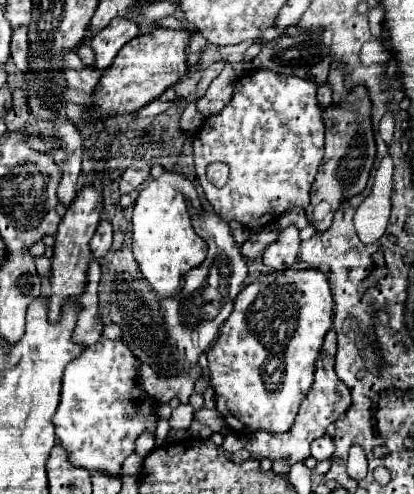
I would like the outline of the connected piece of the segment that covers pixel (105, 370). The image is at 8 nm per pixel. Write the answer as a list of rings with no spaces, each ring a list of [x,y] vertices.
[[[104,336],[66,366],[62,398],[52,424],[72,466],[120,478],[124,460],[136,450],[136,438],[156,430],[158,402],[142,388],[138,374],[140,364],[128,346]]]

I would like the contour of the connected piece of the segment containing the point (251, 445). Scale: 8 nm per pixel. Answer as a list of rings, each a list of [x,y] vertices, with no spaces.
[[[330,330],[326,334],[324,344],[322,344],[320,358],[316,360],[316,372],[314,372],[312,388],[308,390],[306,398],[300,402],[300,410],[298,410],[298,416],[296,416],[292,430],[284,433],[258,431],[256,434],[250,434],[246,440],[246,450],[250,450],[258,458],[270,458],[272,470],[280,476],[286,476],[290,472],[292,464],[304,462],[310,456],[310,444],[316,438],[324,436],[328,426],[332,422],[336,422],[350,406],[350,392],[334,372],[334,356],[336,356],[336,332]]]

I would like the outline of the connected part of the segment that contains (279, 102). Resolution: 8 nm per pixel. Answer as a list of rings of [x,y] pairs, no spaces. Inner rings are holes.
[[[254,70],[250,74],[240,76],[230,104],[220,114],[206,118],[200,132],[194,138],[194,166],[208,202],[218,202],[216,210],[224,214],[226,220],[236,220],[250,230],[258,230],[262,228],[262,224],[266,226],[274,222],[280,214],[284,214],[294,206],[308,208],[310,186],[316,178],[322,156],[324,156],[324,122],[316,100],[316,86],[312,86],[312,82],[308,80],[276,74],[270,70]],[[214,160],[222,160],[230,168],[230,178],[224,188],[216,188],[206,178],[206,166]]]

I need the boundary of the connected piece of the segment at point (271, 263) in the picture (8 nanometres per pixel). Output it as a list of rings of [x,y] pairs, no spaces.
[[[288,226],[280,232],[280,236],[264,250],[262,262],[274,272],[282,272],[294,266],[300,250],[300,236],[296,226]]]

